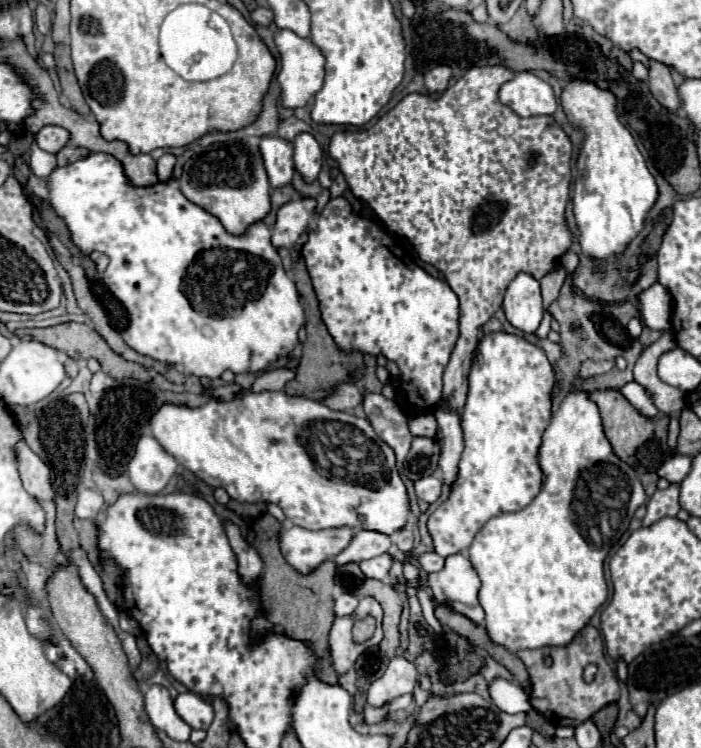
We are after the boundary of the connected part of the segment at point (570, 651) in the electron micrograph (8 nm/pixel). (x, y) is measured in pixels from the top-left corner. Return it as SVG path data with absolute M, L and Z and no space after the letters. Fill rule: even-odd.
M586 626L572 640L572 644L564 648L538 648L538 650L520 650L518 658L526 664L532 680L530 704L534 710L544 714L554 726L580 726L590 720L604 706L618 702L620 684L614 670L608 666L604 658L604 642L600 632L594 626ZM544 658L552 658L552 666L544 664ZM588 664L596 664L598 672L592 682L586 682L582 672Z

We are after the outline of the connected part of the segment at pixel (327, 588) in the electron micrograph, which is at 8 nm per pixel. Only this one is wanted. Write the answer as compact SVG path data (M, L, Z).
M268 512L258 516L252 522L252 530L248 536L248 542L260 552L264 560L264 582L262 582L262 602L266 608L268 616L258 616L252 622L252 634L260 636L264 632L284 632L292 638L298 640L308 640L316 652L316 676L328 684L338 684L336 672L332 668L330 660L330 648L328 648L328 634L334 622L334 598L332 598L332 588L334 588L334 560L324 560L318 568L314 568L308 574L296 572L286 558L280 552L280 530L282 524L270 516Z

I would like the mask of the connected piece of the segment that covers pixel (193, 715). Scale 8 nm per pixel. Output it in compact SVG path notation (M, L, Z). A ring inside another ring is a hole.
M192 692L178 694L178 698L174 700L174 708L178 716L186 720L186 724L190 724L190 728L194 730L208 730L208 726L214 720L212 704Z

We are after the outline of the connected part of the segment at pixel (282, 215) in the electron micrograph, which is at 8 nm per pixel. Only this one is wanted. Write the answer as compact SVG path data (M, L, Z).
M300 198L284 204L278 210L278 220L274 224L272 244L276 248L292 248L308 232L310 220L316 214L316 198Z

